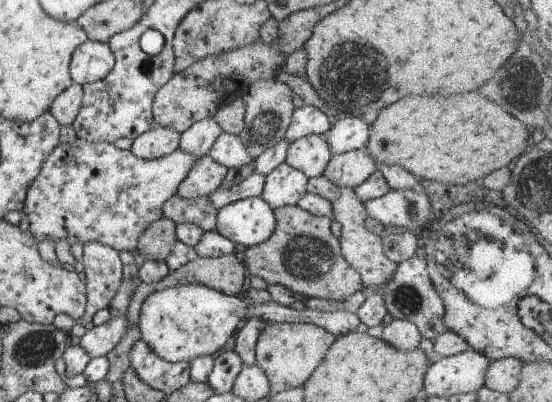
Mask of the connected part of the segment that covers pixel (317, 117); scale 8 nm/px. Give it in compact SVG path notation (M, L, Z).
M304 105L293 110L285 139L291 144L307 135L325 135L330 129L332 129L332 125L326 114L314 106Z

